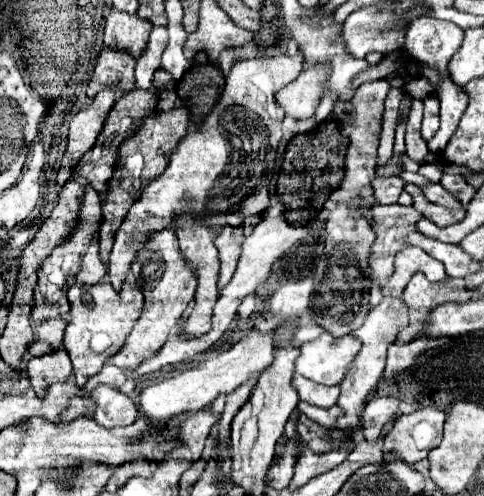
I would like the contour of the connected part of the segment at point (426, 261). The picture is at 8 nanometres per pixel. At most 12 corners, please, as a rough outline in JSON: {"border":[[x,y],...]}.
{"border":[[404,246],[384,296],[400,296],[414,272],[430,282],[448,278],[442,262]]}

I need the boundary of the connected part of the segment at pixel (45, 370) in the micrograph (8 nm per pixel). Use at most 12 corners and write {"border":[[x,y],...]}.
{"border":[[66,350],[32,358],[26,368],[38,396],[72,374]]}

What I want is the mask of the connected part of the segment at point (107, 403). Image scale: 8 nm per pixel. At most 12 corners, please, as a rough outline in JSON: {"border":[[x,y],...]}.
{"border":[[110,386],[90,392],[104,428],[136,422],[134,402]]}

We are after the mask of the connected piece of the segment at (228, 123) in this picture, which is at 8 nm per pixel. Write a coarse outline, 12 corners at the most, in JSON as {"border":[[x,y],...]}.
{"border":[[302,54],[232,66],[116,234],[108,278],[192,210],[238,226],[268,208],[274,94]]}

